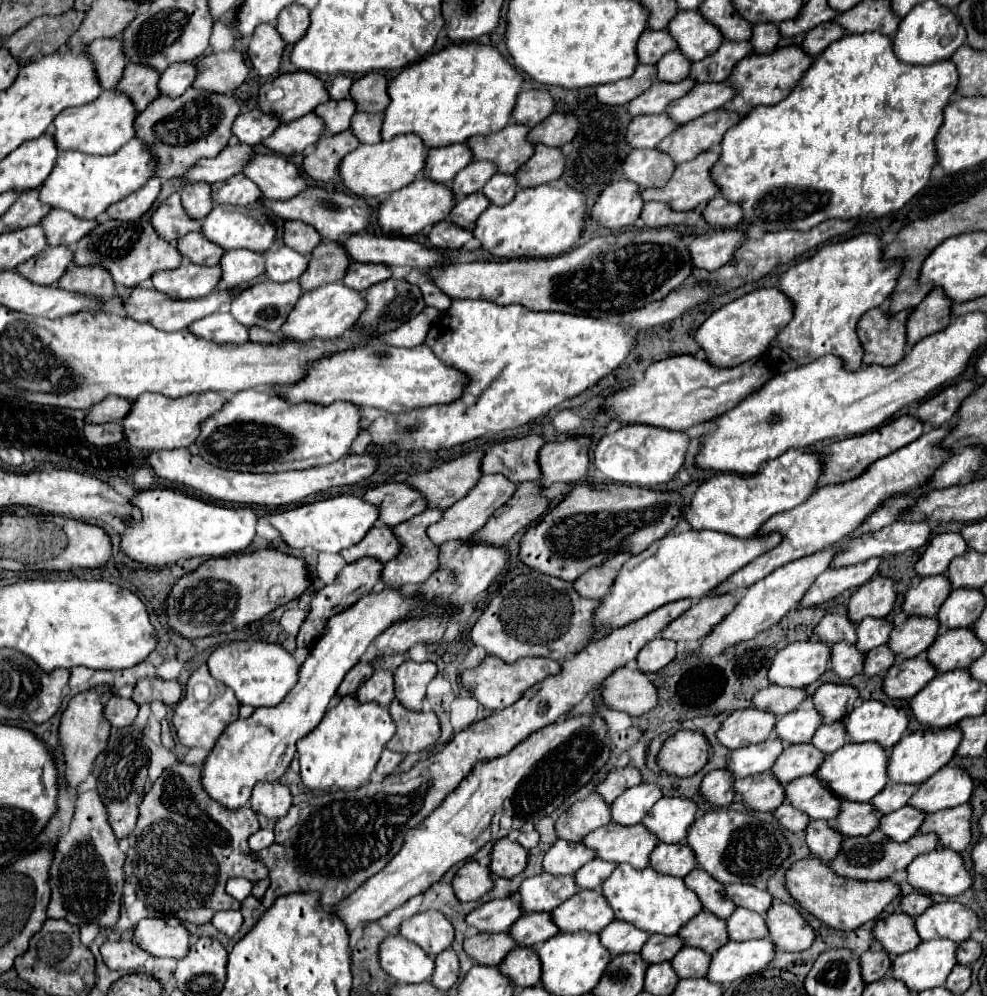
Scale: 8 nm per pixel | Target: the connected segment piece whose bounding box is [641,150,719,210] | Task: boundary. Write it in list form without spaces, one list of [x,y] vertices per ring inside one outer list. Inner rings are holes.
[[[707,150],[695,160],[679,164],[673,178],[663,188],[645,188],[641,194],[645,200],[667,202],[673,210],[695,210],[705,206],[719,194],[719,186],[711,176],[711,166],[715,166],[717,160],[719,154]]]

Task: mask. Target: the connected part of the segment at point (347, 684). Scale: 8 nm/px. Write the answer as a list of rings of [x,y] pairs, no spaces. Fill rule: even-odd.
[[[357,662],[357,666],[353,666],[347,676],[343,678],[337,694],[345,696],[345,694],[353,694],[357,692],[357,688],[373,674],[373,664],[371,662]]]

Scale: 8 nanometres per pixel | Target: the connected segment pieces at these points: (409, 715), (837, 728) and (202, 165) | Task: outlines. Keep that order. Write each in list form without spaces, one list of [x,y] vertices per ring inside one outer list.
[[[399,700],[391,702],[389,712],[397,724],[395,736],[387,742],[389,750],[401,754],[421,752],[437,742],[441,730],[439,730],[439,718],[433,712],[407,710]]]
[[[841,720],[833,722],[833,724],[823,724],[815,732],[815,738],[811,740],[811,744],[815,744],[825,754],[839,750],[845,742],[847,742],[847,730],[845,730],[845,724]]]
[[[247,144],[227,146],[215,158],[201,158],[185,174],[185,178],[187,178],[187,182],[203,180],[203,182],[211,182],[211,184],[219,182],[219,180],[227,180],[233,174],[239,174],[253,156],[255,156],[255,148],[251,148]]]

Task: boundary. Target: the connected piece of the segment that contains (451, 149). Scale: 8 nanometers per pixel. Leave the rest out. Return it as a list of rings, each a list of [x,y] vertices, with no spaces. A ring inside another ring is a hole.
[[[467,144],[429,148],[425,174],[431,180],[437,180],[441,184],[449,184],[455,178],[455,174],[471,162],[473,162],[473,154]]]

